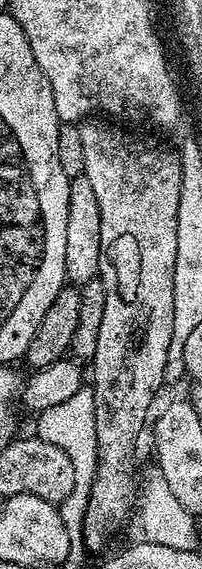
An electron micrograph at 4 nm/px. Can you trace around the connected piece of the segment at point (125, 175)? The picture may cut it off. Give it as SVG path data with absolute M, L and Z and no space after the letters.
M99 120L84 123L80 127L81 144L84 145L85 162L82 177L93 184L93 193L97 196L97 204L101 208L101 264L99 277L105 288L105 313L101 315L101 332L97 332L97 348L95 355L89 359L89 389L93 404L96 406L96 448L98 462L96 464L96 478L93 480L92 492L89 496L88 510L84 518L84 544L88 551L103 550L111 536L127 522L127 517L133 514L137 506L137 478L133 468L135 466L135 445L139 442L139 433L147 422L147 413L155 402L155 393L165 386L166 358L169 356L170 340L173 336L173 268L177 264L177 204L181 204L181 164L178 157L167 150L133 150L128 138L116 125Z

